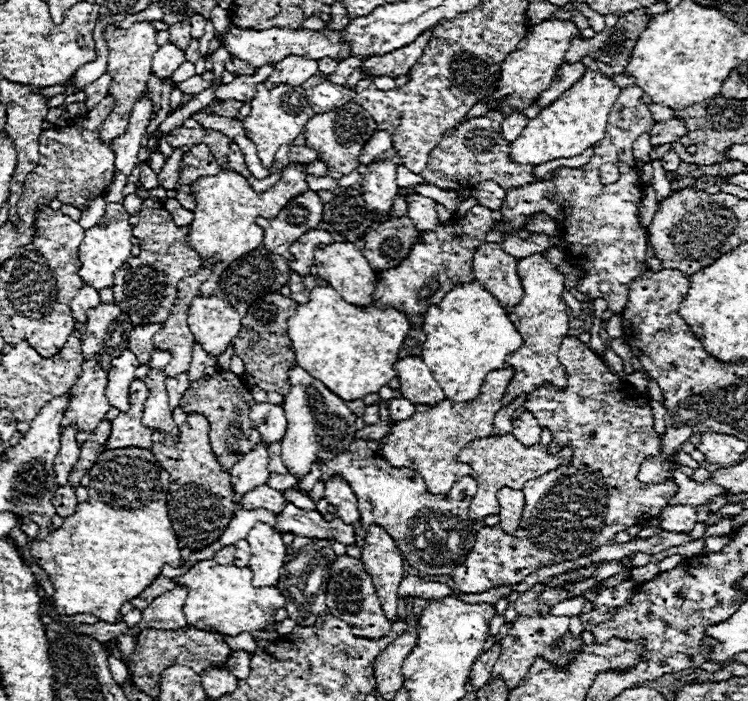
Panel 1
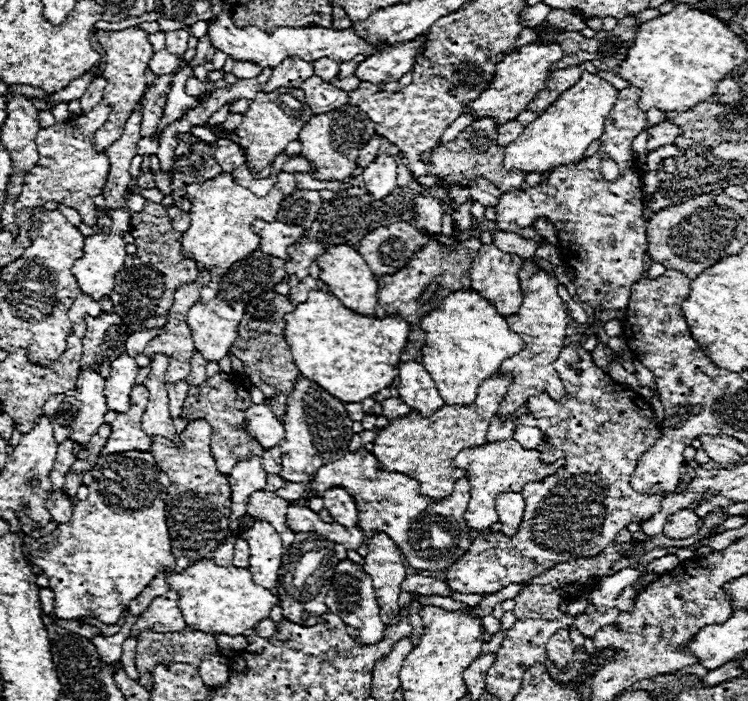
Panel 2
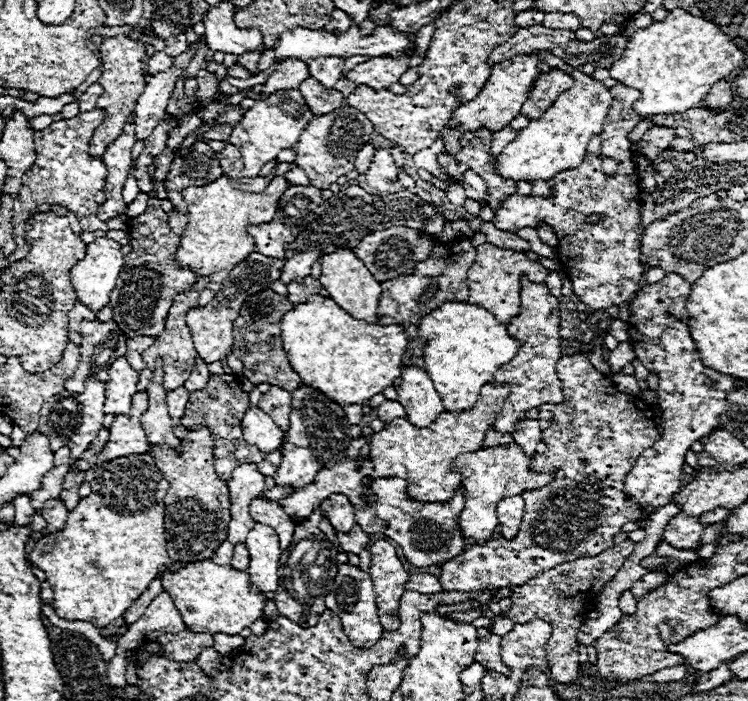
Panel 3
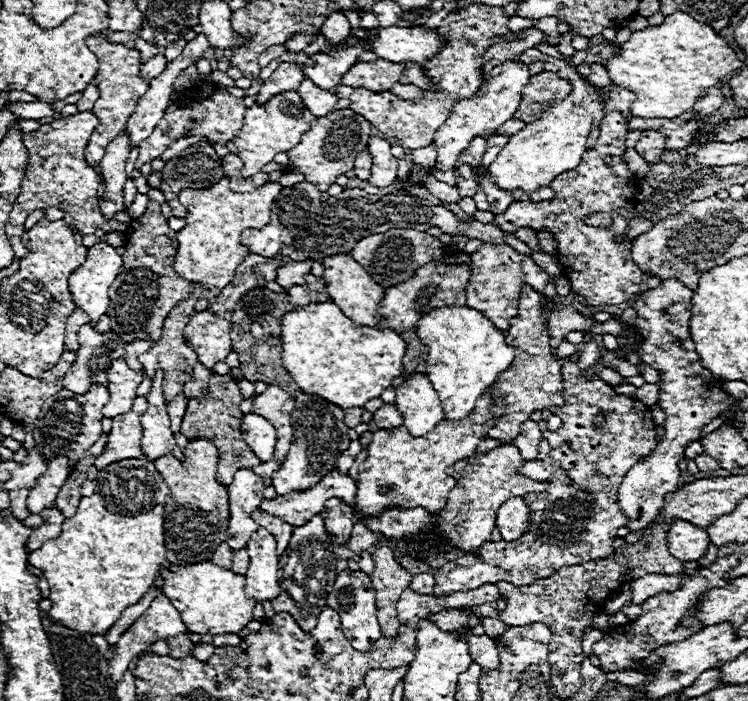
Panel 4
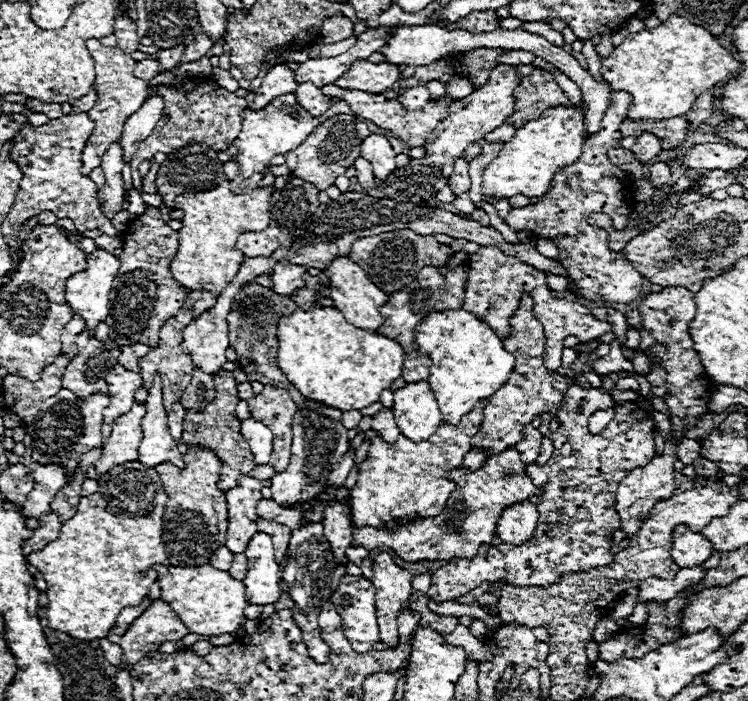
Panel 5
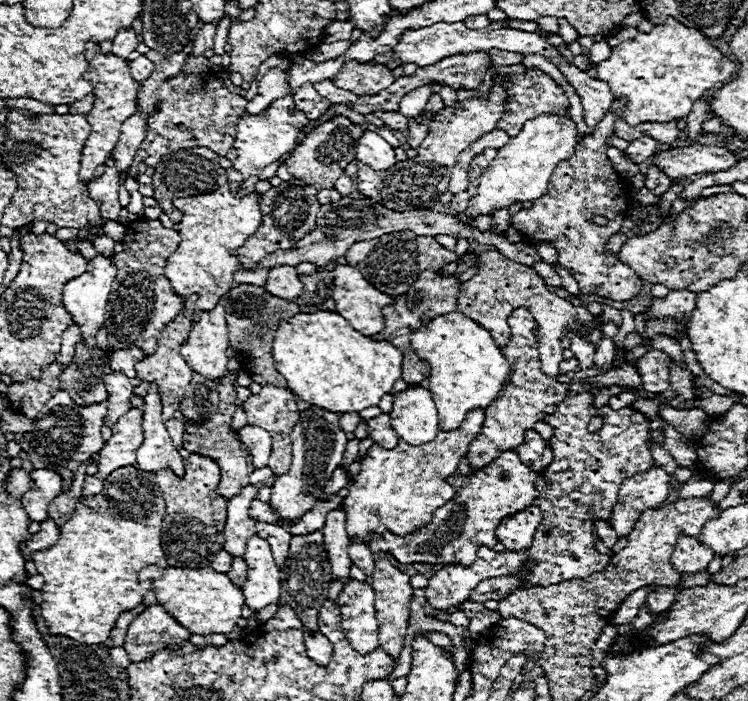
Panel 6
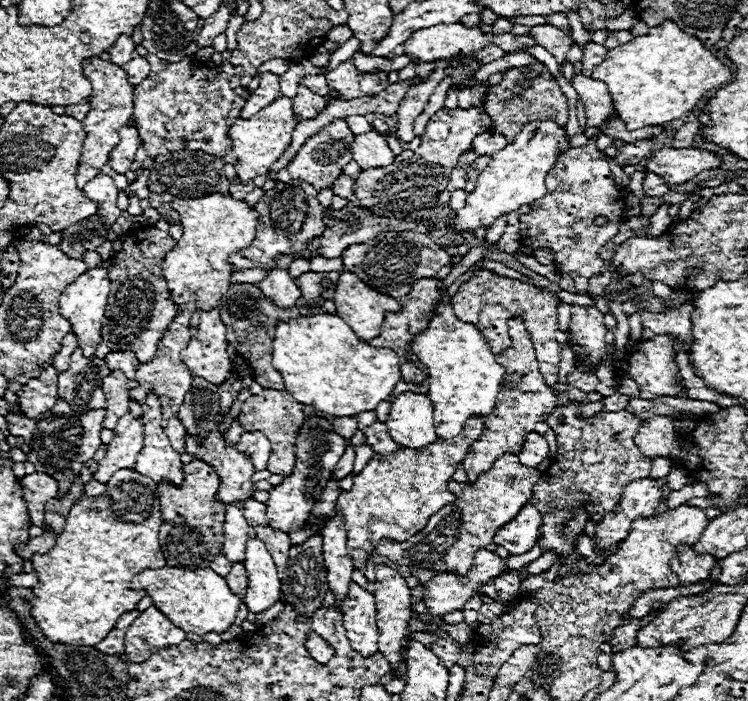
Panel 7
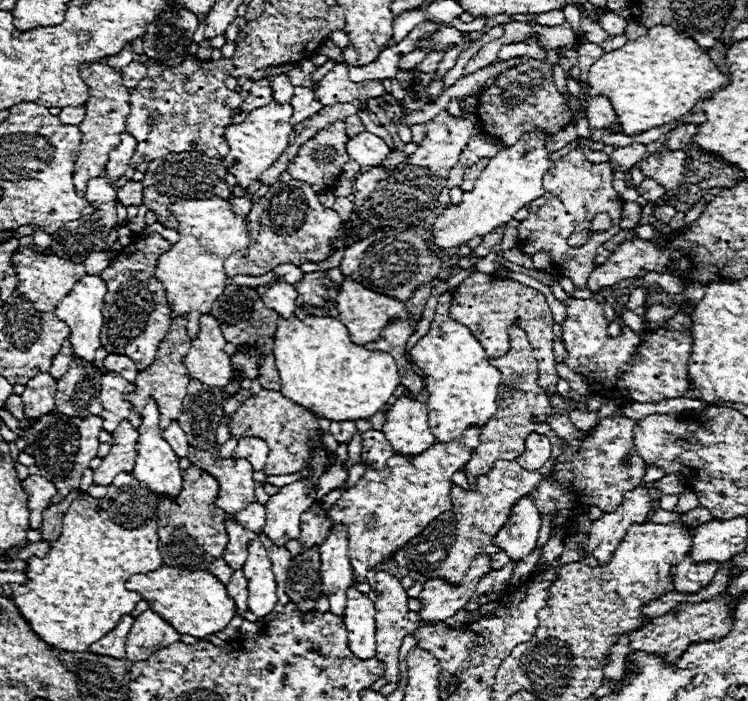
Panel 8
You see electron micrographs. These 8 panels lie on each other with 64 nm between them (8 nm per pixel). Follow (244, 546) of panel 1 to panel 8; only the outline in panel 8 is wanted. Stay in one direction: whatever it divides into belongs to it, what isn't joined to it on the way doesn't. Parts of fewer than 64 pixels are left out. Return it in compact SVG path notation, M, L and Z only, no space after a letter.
M238 570L232 574L232 580L228 582L226 586L228 590L228 596L234 600L236 604L236 612L242 616L244 612L248 612L248 606L246 606L246 600L248 600L248 590L246 590L246 578L244 578L244 572Z

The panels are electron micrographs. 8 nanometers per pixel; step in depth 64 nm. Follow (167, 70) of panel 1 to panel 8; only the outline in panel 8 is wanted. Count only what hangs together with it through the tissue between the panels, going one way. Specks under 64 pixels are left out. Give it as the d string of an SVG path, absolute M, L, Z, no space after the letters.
M132 62L126 68L120 70L122 80L128 88L134 88L134 84L138 84L138 80L142 80L142 76L146 76L146 66L140 62Z

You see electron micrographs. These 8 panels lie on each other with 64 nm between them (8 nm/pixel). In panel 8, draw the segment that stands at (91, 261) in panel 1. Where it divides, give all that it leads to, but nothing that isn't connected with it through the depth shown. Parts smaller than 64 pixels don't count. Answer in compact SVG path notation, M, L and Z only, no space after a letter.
M84 276L70 290L70 294L66 298L62 298L62 304L58 304L58 308L56 308L58 320L64 320L72 330L70 344L74 348L74 356L84 362L92 362L96 350L100 348L100 328L104 322L104 316L102 316L104 296L106 296L106 284L100 280L100 276Z

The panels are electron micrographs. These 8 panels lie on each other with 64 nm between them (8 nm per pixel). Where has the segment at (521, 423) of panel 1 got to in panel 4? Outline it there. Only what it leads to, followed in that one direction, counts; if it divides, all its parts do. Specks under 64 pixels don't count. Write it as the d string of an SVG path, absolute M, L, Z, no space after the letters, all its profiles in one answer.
M528 420L526 424L522 424L522 432L518 436L518 440L514 440L514 444L518 446L522 458L528 462L528 460L534 460L536 454L538 454L538 442L542 440L542 432L538 428L536 422Z

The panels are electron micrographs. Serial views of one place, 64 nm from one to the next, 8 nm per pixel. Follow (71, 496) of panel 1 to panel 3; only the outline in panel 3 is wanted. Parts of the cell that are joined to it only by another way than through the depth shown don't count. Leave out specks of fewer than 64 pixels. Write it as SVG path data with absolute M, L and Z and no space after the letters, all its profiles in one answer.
M50 500L50 504L46 504L46 508L42 508L40 512L46 520L46 530L44 532L34 532L32 538L38 540L38 538L44 538L48 534L54 534L54 532L60 532L64 528L64 522L68 518L68 510L64 508L64 504L60 500Z

